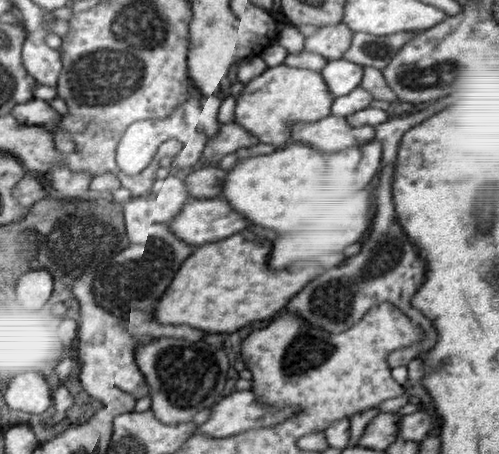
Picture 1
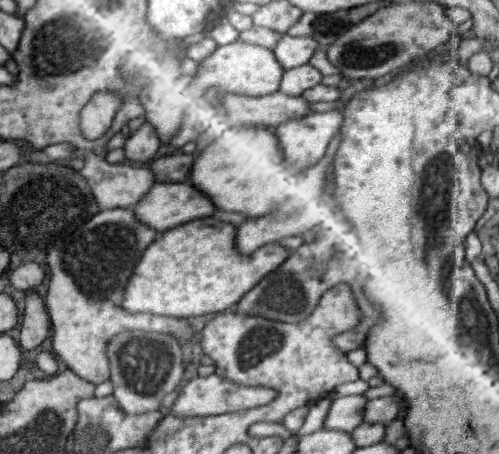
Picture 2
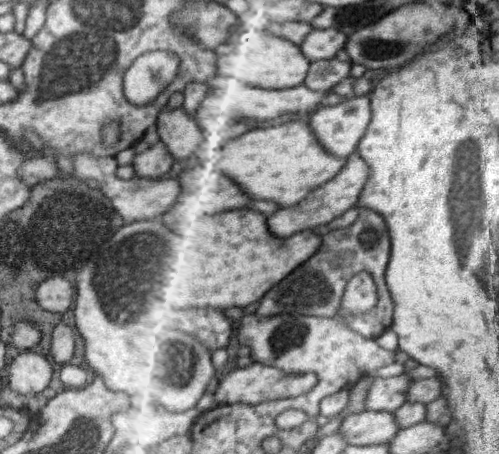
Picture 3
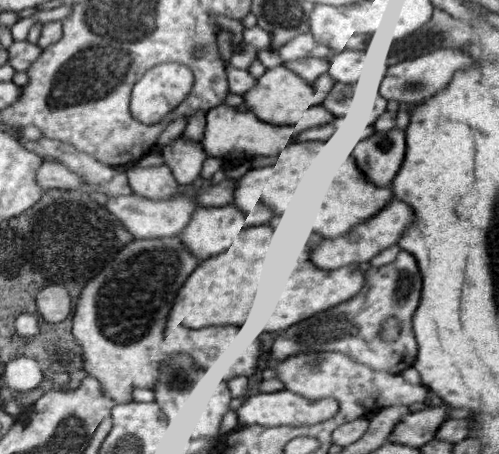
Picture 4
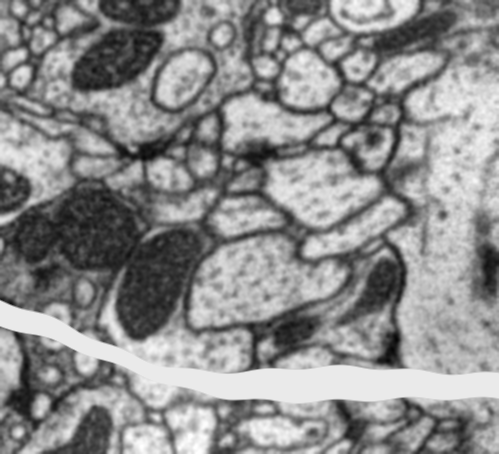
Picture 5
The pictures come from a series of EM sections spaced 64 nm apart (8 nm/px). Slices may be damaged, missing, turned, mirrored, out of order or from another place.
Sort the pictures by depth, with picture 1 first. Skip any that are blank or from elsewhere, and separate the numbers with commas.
1, 2, 3, 4, 5

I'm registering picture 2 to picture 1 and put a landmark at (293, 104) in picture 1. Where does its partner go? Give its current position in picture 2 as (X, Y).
(241, 82)

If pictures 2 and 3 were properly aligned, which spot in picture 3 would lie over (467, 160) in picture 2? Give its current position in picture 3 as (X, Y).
(495, 146)

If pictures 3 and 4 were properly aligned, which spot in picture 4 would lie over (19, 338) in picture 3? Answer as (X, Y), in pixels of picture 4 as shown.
(8, 341)

